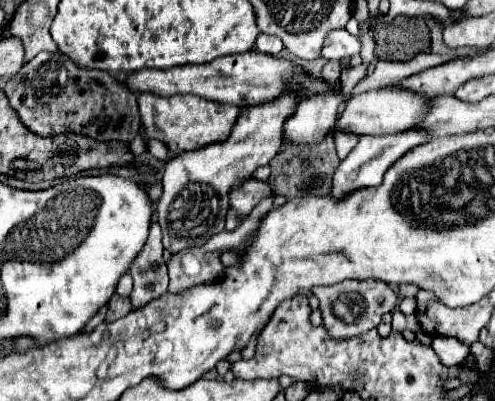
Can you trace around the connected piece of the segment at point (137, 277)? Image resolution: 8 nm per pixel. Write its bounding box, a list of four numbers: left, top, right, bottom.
[129,220,169,310]

